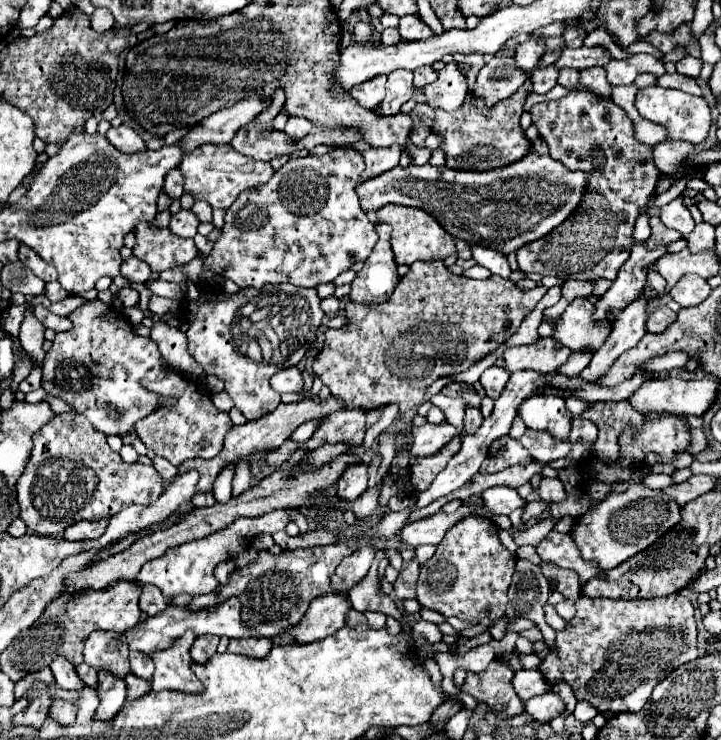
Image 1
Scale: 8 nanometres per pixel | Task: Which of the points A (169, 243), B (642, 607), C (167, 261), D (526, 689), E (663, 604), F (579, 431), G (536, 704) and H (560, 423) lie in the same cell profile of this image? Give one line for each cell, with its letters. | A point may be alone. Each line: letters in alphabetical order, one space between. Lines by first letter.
A C
B E
D
F
G
H

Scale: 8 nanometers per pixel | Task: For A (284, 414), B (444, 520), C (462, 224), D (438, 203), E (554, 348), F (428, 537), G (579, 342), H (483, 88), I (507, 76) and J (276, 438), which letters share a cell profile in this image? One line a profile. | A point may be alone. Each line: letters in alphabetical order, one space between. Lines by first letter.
A J
B F
C D
E
G
H I

